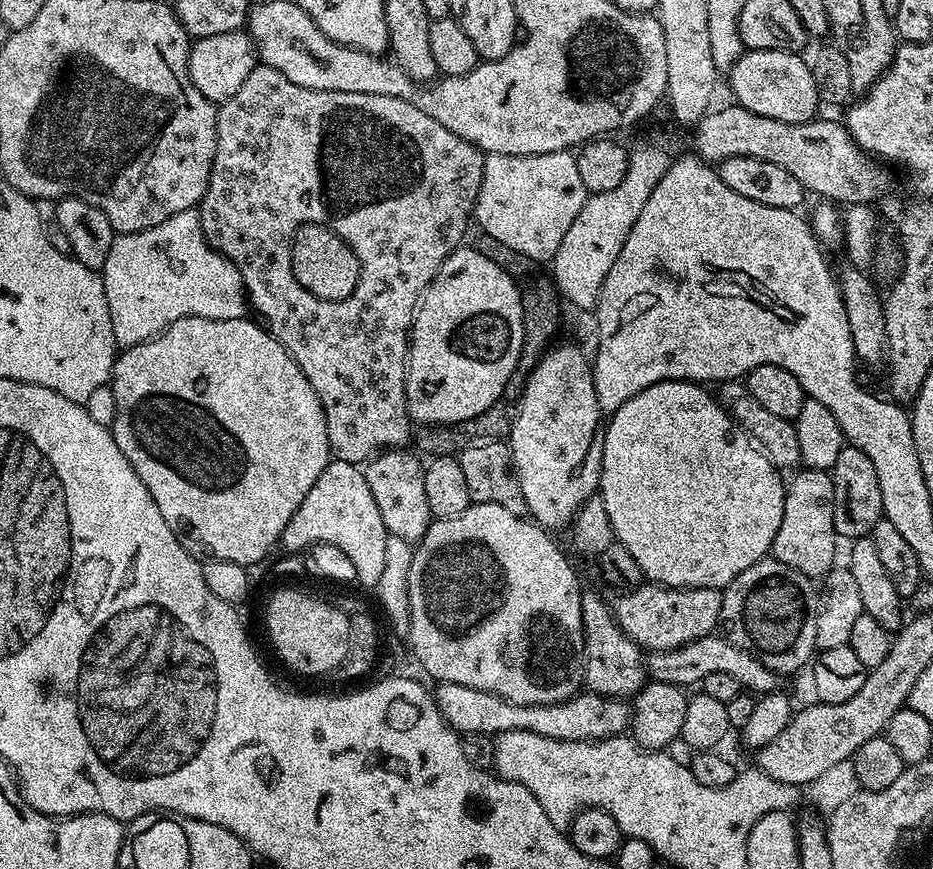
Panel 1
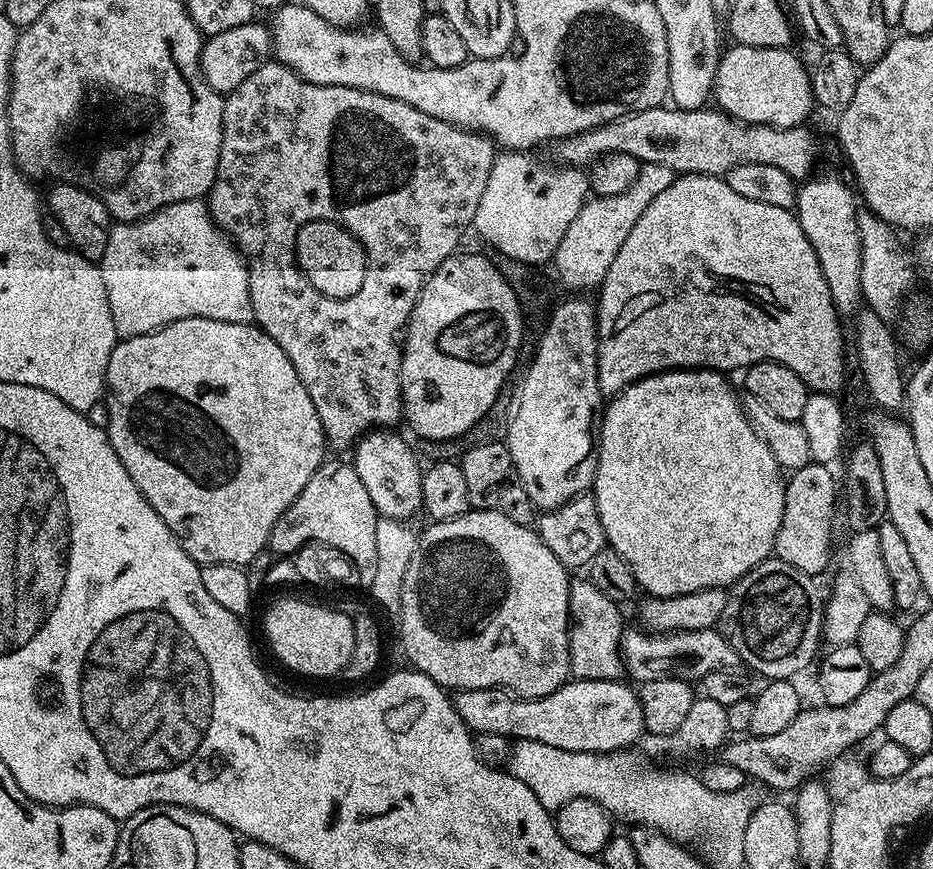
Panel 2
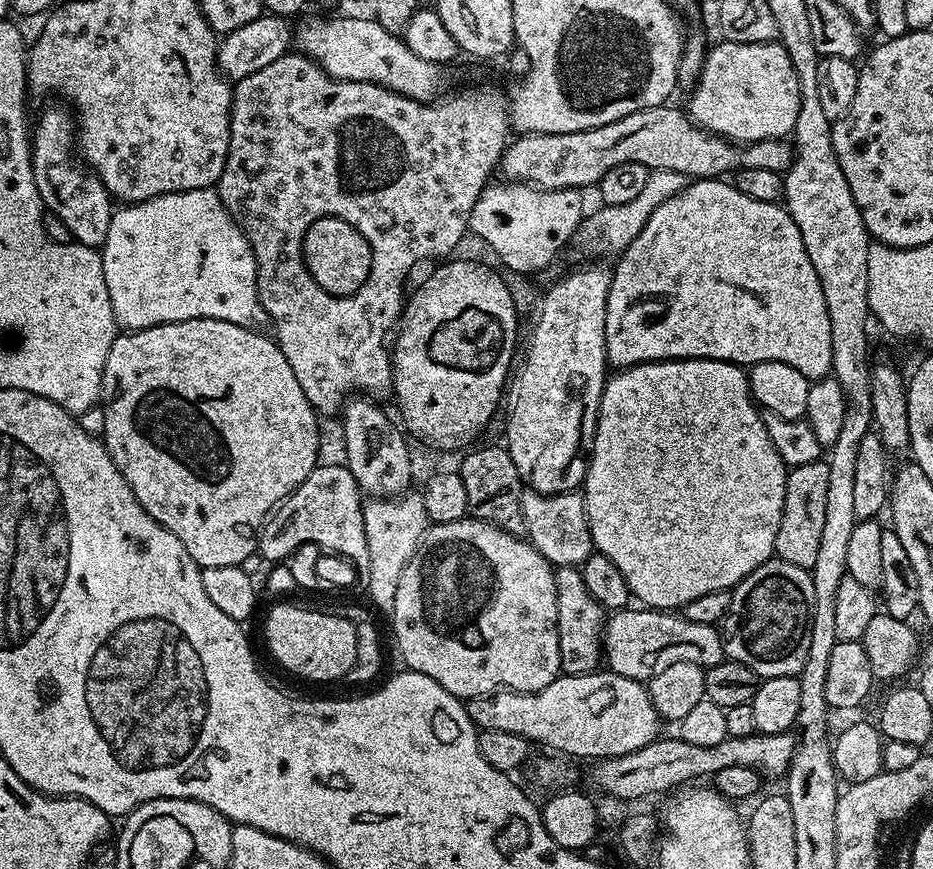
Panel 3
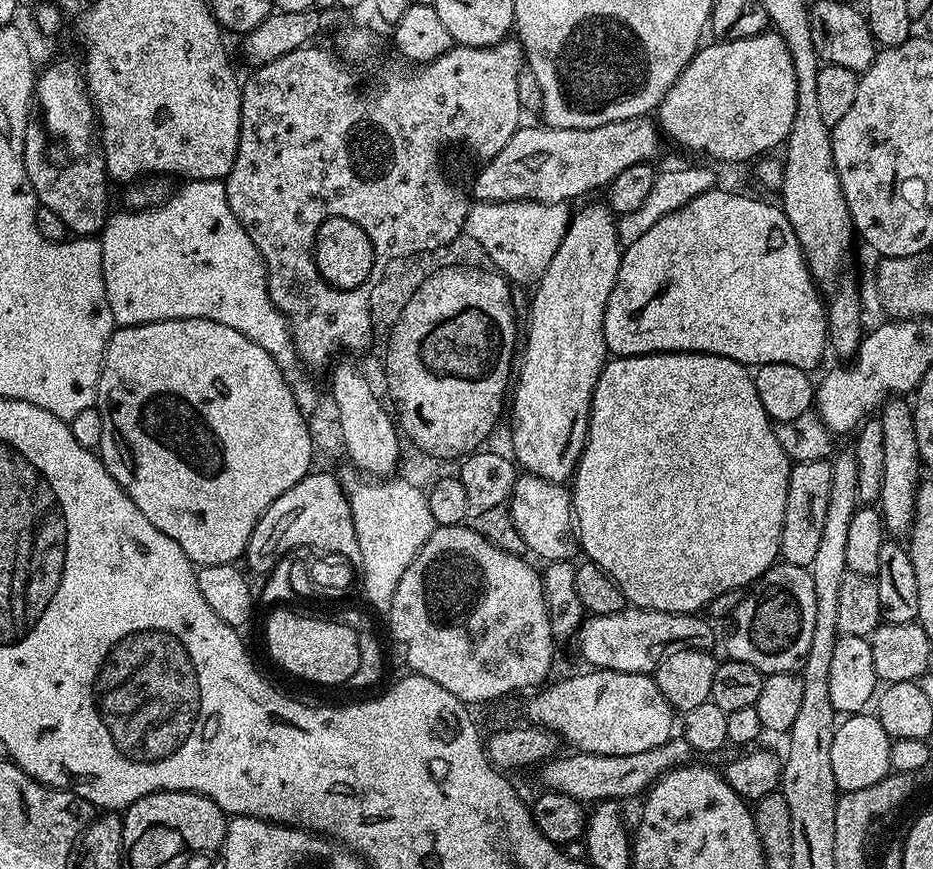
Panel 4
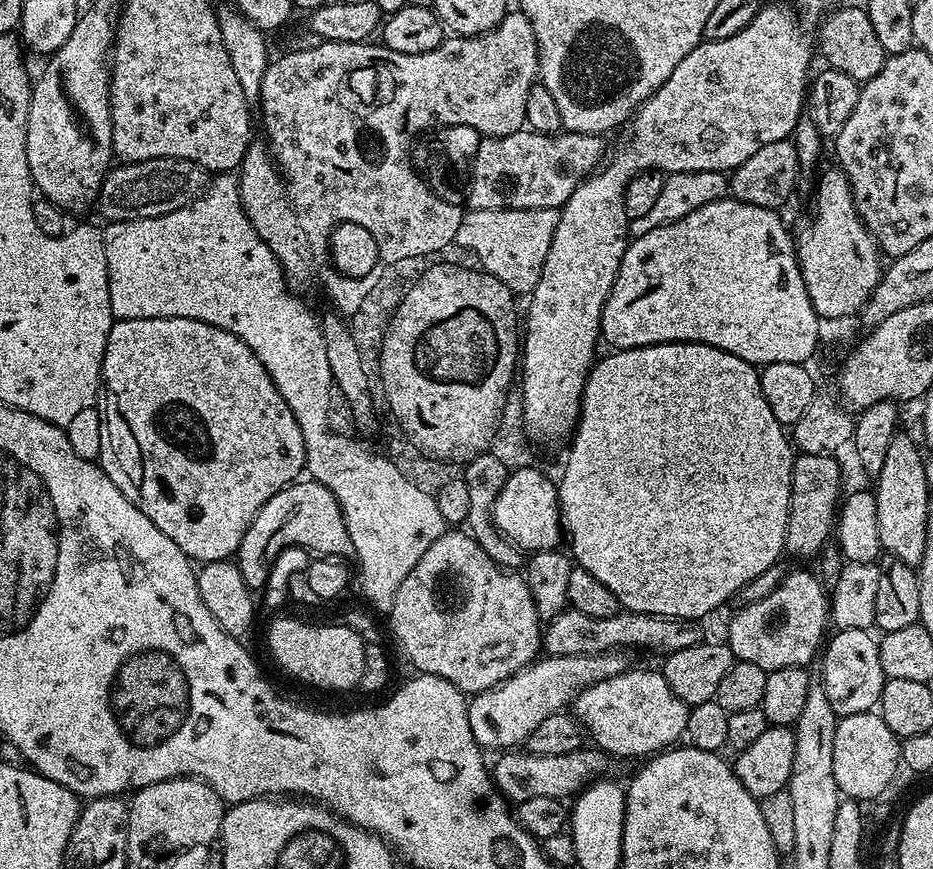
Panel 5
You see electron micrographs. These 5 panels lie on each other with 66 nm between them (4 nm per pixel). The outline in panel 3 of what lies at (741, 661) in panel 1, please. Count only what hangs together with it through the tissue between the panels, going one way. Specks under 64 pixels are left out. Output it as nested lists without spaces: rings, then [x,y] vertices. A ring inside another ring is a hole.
[[[629,606],[616,611],[607,617],[602,637],[602,656],[611,671],[622,674],[622,678],[634,678],[646,682],[654,678],[654,674],[662,674],[662,670],[674,666],[674,662],[694,662],[707,670],[726,659],[724,641],[721,633],[713,625],[702,622],[690,622],[683,614],[673,614],[668,610],[641,610]]]

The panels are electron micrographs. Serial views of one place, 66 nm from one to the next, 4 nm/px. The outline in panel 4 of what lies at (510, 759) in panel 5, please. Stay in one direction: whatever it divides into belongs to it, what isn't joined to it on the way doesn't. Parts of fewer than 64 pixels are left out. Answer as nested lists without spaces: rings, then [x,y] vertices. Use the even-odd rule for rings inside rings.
[[[673,738],[654,750],[642,750],[642,754],[590,754],[573,751],[572,756],[557,755],[539,769],[545,789],[566,794],[585,806],[602,800],[625,802],[631,796],[647,793],[656,779],[664,772],[680,768],[693,759],[692,747],[683,738]]]

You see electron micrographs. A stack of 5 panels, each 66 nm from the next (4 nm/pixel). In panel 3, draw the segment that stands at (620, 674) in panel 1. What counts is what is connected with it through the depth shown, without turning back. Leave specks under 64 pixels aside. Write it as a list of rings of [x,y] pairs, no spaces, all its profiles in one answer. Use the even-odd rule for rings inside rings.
[[[556,568],[558,590],[558,654],[560,670],[566,676],[581,676],[595,672],[602,664],[602,637],[606,623],[606,609],[586,590],[580,568]]]

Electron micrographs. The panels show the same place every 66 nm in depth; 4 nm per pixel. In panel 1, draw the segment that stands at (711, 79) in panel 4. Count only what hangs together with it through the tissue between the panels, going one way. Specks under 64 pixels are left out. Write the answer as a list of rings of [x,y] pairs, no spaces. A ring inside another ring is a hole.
[[[782,50],[745,51],[730,69],[735,103],[754,114],[778,118],[778,122],[801,124],[817,119],[816,111],[822,108],[820,91],[814,82],[811,63],[802,57]]]

